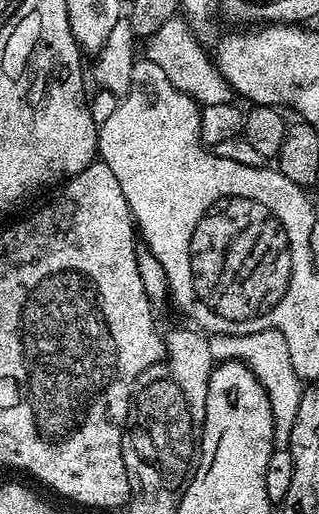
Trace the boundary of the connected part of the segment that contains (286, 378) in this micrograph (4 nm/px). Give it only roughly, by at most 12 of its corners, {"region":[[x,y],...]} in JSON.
{"region":[[281,330],[214,334],[214,363],[244,362],[271,400],[288,447],[303,380]]}

